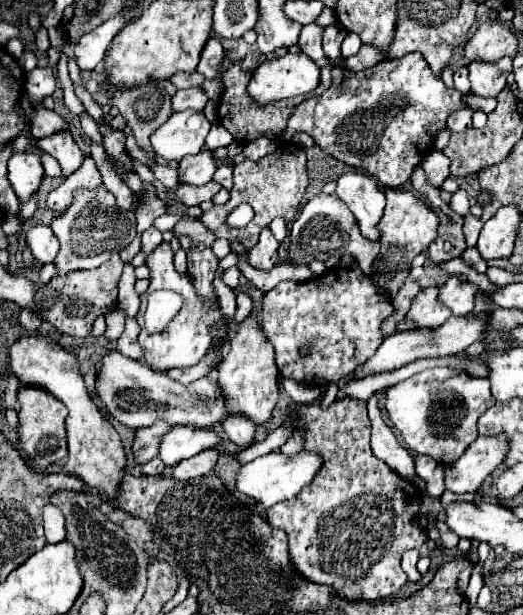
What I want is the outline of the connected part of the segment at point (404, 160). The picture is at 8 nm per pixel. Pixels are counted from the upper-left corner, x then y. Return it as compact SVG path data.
M419 53L385 59L367 71L331 65L329 89L293 109L281 139L291 141L295 133L303 131L331 157L365 169L385 187L401 187L409 181L413 167L431 151L435 123L437 131L443 129L447 117L463 107L463 95L457 89L447 89Z

